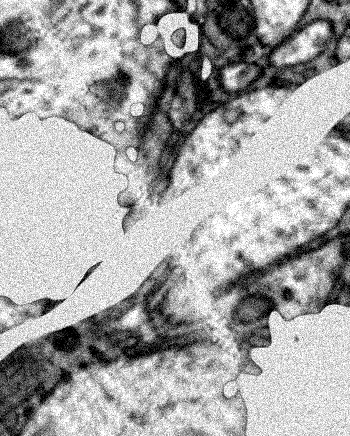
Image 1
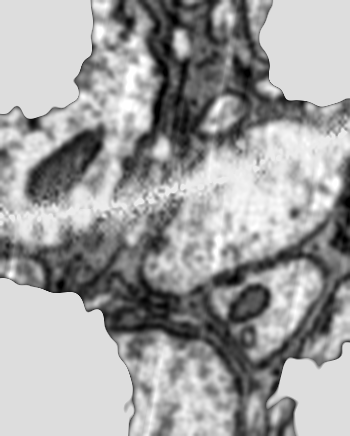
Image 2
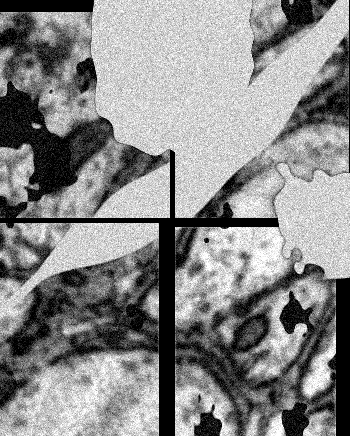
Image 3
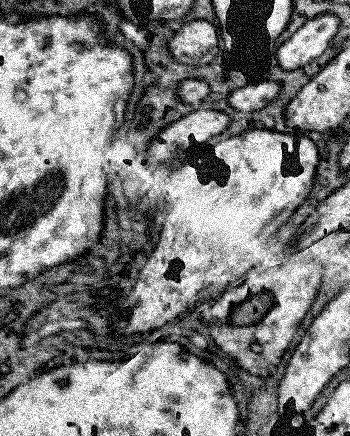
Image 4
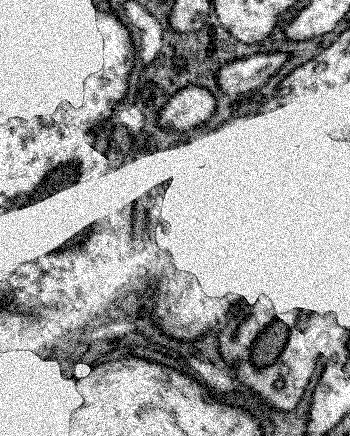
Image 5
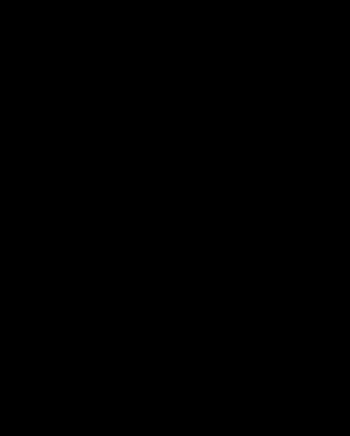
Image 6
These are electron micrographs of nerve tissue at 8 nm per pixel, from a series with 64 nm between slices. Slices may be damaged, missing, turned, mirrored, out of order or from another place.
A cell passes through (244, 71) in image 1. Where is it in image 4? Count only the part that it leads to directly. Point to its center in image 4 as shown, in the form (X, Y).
(200, 127)

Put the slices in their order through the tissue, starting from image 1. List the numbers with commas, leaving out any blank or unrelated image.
1, 3, 2, 5, 4

